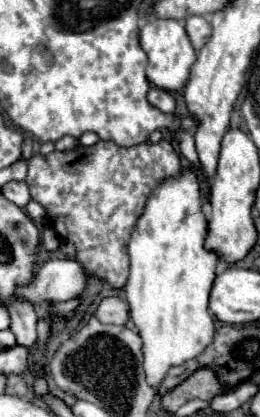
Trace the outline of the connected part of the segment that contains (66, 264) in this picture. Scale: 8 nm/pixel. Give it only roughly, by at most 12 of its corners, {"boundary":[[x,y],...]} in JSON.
{"boundary":[[50,259],[18,297],[66,301],[86,289],[78,259]]}

